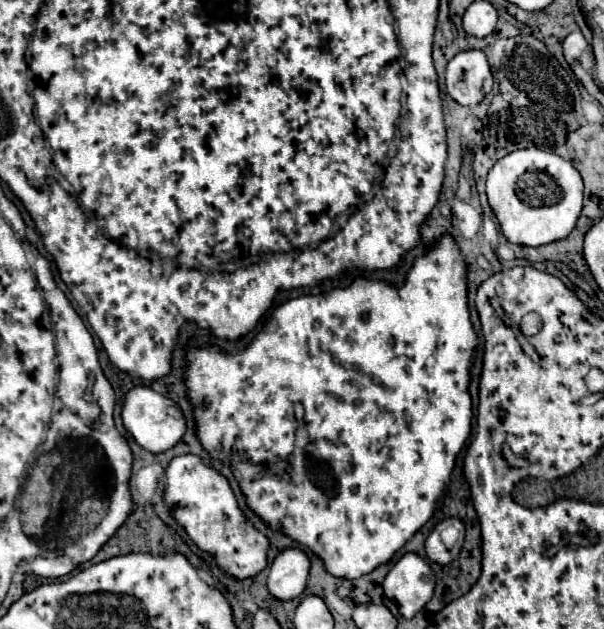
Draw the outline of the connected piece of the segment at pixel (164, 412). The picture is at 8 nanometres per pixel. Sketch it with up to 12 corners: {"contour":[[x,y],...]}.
{"contour":[[149,386],[125,394],[121,420],[155,454],[185,432],[179,406]]}

